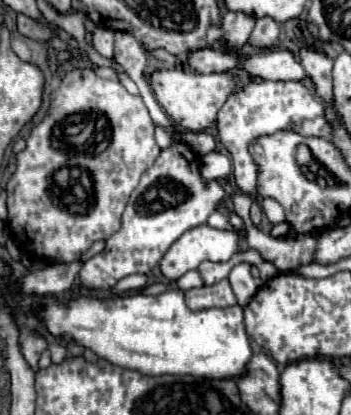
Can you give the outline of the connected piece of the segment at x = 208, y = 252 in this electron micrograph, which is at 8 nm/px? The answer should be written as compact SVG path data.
M209 225L189 229L163 255L159 269L169 281L197 269L203 261L229 261L239 245L239 231L219 231Z

